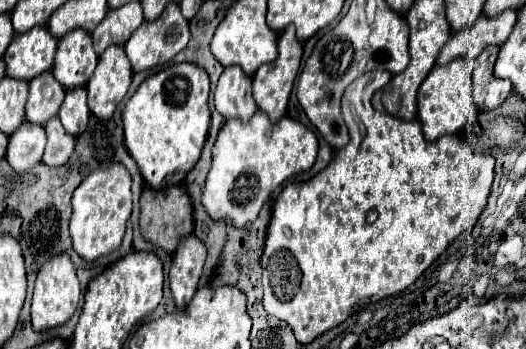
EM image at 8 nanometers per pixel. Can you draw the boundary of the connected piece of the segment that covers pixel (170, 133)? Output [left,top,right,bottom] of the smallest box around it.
[122,62,210,188]

